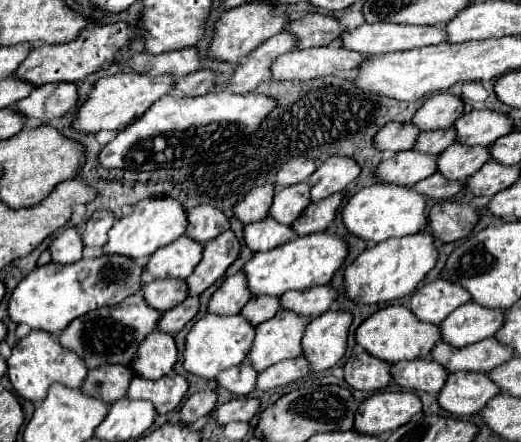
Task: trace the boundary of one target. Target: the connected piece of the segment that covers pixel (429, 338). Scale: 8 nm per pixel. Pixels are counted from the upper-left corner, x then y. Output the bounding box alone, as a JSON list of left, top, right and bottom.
[356,305,440,363]

